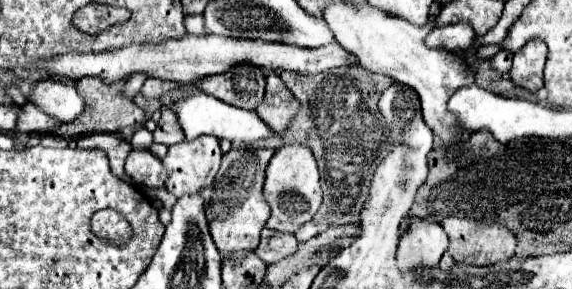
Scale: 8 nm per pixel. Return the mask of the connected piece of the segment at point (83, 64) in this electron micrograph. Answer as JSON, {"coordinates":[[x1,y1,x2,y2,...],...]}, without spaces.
{"coordinates":[[184,35,178,39,168,39,158,45,130,45,126,49,110,51,110,53,84,53,84,55,62,55,58,59,46,61,44,71,54,75,64,75,72,79,82,77,100,77,106,83,114,83,126,79,134,73,148,73,150,77,178,81,178,83,194,83,208,75,226,73,234,65,250,63,260,69,272,71,296,71,300,75,316,75,328,71,332,67,350,65,348,53,338,45,326,45,318,49,306,49,286,43,272,43,262,39,236,39,236,37,218,37,218,35]]}

